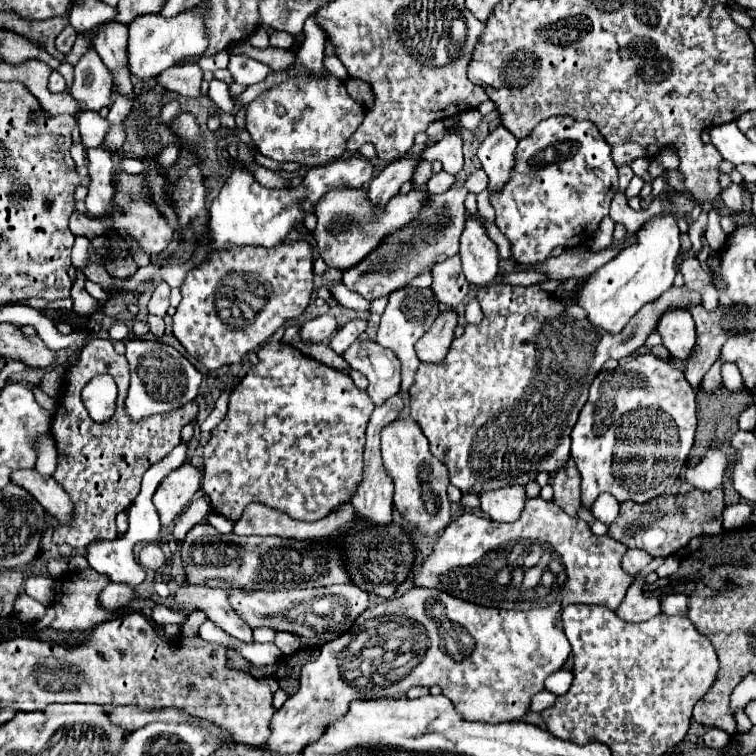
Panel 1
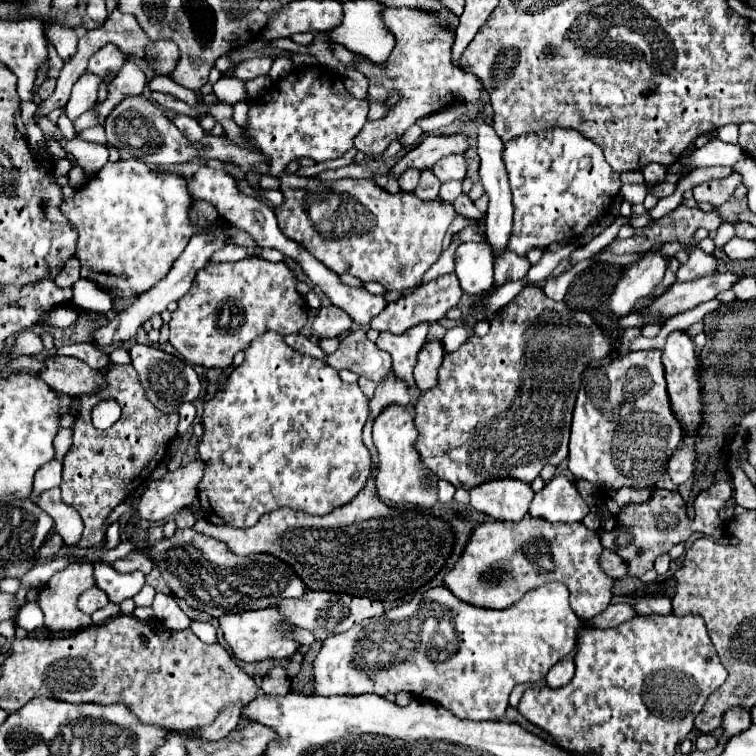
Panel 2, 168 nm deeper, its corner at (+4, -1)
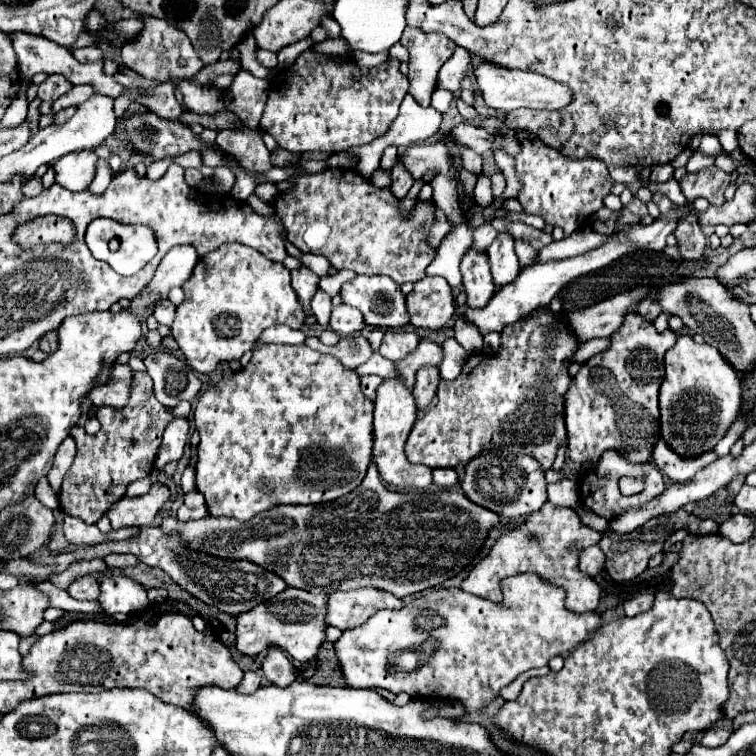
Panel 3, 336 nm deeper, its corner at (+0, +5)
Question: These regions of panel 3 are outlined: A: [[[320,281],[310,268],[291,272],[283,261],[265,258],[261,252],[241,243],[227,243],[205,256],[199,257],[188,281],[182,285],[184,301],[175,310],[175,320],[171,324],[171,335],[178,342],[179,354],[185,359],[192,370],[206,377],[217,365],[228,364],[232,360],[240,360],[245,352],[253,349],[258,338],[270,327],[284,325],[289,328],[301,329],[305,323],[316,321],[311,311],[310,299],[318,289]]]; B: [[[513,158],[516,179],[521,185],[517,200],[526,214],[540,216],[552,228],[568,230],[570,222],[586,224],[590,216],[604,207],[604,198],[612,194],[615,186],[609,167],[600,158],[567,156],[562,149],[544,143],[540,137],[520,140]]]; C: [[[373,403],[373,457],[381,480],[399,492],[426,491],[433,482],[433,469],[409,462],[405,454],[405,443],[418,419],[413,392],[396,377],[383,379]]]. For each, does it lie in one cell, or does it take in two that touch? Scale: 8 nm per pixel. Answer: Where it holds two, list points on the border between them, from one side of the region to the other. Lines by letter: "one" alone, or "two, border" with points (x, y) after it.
A: two, border (292, 272), (292, 287), (306, 314), (307, 322)
B: one
C: one

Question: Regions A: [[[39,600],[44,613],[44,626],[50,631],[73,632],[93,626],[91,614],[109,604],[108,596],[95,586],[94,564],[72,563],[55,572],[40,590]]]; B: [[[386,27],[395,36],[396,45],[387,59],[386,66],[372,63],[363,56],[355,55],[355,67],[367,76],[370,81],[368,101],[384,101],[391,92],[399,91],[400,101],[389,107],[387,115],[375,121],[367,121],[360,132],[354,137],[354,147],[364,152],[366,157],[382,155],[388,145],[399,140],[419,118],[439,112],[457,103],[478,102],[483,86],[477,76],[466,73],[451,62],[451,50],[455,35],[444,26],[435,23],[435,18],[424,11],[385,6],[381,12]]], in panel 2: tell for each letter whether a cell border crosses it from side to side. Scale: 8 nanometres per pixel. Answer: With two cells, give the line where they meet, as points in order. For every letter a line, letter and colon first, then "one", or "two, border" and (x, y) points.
A: two, border (94, 585), (87, 588), (76, 600), (76, 605), (90, 615)
B: one

